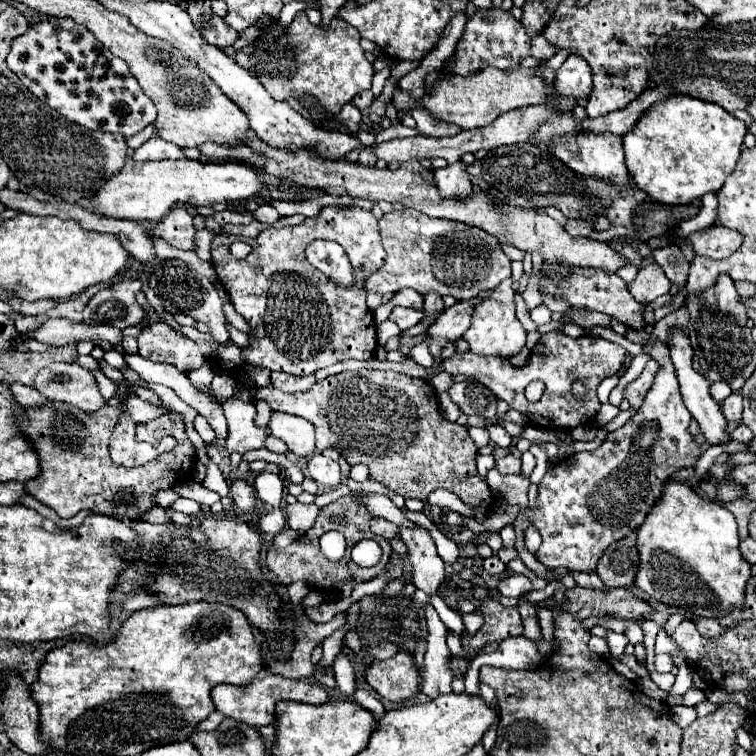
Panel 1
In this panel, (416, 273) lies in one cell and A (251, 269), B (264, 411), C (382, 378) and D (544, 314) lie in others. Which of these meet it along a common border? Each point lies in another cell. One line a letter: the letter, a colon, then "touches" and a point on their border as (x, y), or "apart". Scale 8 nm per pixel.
A: touches (385, 259)
B: apart
C: apart
D: apart

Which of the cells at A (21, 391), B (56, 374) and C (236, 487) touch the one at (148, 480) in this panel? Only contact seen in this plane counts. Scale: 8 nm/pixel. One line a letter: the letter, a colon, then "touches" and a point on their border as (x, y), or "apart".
A: touches (34, 405)
B: touches (75, 405)
C: apart

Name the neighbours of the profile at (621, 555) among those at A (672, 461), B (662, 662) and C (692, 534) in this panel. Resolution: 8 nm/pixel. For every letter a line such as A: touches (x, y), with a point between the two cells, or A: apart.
A: touches (609, 545)
B: apart
C: touches (637, 557)

